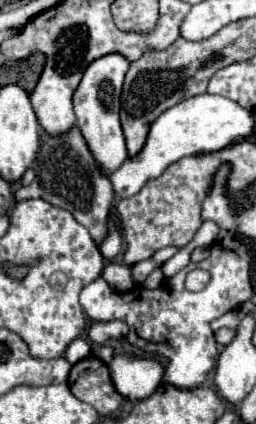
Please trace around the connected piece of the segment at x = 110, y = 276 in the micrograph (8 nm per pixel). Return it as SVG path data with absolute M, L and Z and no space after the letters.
M109 262L105 268L103 268L103 274L101 278L109 284L109 288L113 292L129 292L133 288L133 280L131 280L131 274L129 274L129 268L125 264L117 264L117 262Z

